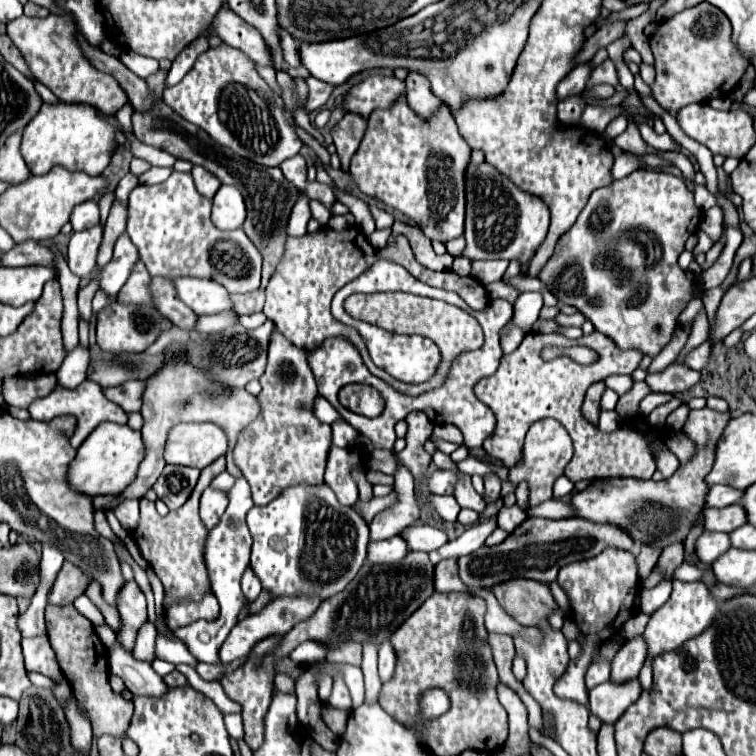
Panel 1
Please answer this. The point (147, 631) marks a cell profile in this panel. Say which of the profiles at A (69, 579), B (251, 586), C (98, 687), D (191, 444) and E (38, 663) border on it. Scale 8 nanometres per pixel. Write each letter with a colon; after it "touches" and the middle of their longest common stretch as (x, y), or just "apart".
A: apart
B: apart
C: apart
D: apart
E: apart

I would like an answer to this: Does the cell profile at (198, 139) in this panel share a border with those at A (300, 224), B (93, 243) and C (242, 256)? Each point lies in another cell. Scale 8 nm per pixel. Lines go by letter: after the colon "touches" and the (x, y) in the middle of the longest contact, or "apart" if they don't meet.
A: touches (290, 215)
B: apart
C: touches (258, 251)

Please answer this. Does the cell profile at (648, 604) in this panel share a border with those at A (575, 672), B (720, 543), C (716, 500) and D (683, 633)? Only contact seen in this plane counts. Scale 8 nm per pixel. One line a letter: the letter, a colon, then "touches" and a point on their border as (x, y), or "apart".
A: touches (635, 599)
B: apart
C: apart
D: touches (665, 601)

